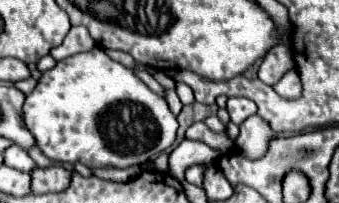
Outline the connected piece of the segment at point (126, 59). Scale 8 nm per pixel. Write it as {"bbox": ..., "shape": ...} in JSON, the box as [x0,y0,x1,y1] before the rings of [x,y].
{"bbox":[105,50,135,70],"shape":[[[106,50],[105,52],[112,60],[120,62],[124,66],[134,70],[135,60],[130,54],[118,50]]]}

